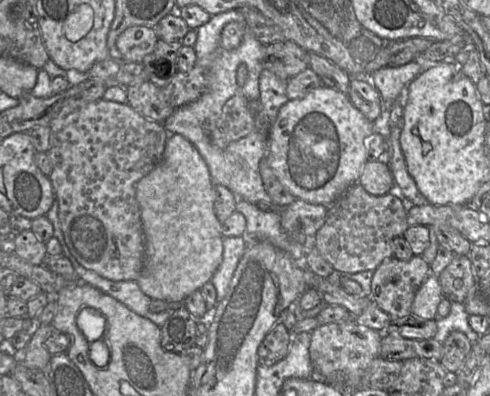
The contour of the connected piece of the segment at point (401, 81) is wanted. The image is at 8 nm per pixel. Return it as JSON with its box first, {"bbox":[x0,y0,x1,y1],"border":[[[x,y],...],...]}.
{"bbox":[366,61,424,139],"border":[[[410,61],[399,67],[385,66],[372,75],[366,76],[381,96],[381,114],[373,122],[374,132],[380,133],[388,139],[390,134],[389,118],[391,107],[399,96],[405,84],[410,83],[415,77],[424,72],[424,68],[415,61]]]}

